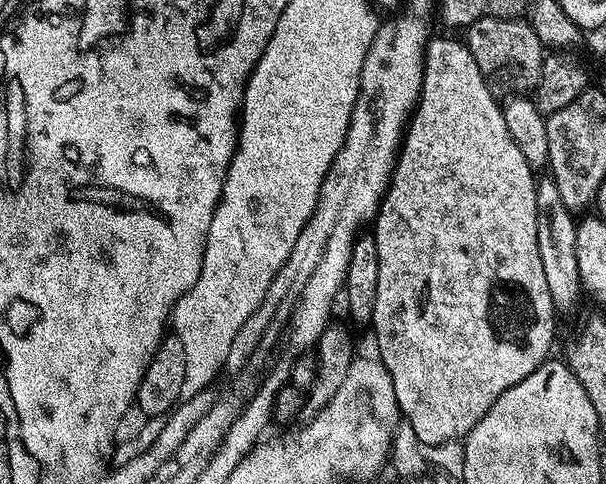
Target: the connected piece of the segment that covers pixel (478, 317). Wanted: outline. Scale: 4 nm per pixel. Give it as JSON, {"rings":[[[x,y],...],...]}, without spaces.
{"rings":[[[434,38],[429,41],[421,96],[405,130],[390,186],[382,198],[382,205],[378,207],[378,215],[372,221],[372,235],[380,262],[380,282],[376,282],[376,306],[372,321],[374,336],[378,339],[376,356],[392,378],[399,413],[415,432],[416,438],[428,444],[461,441],[469,436],[476,422],[488,414],[500,394],[535,372],[551,355],[556,319],[552,294],[548,294],[548,282],[544,279],[544,265],[540,263],[540,246],[536,242],[536,198],[540,192],[539,189],[534,189],[535,171],[512,140],[508,126],[505,125],[503,109],[494,101],[495,93],[483,76],[480,66],[476,66],[476,58],[472,58],[469,47],[461,39],[458,40]]]}

